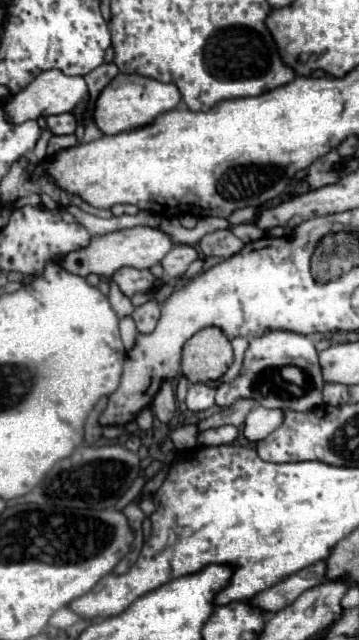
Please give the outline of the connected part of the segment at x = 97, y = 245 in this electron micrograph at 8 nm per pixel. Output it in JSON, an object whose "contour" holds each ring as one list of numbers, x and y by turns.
{"contour":[[134,226,134,228,118,230,118,232,112,232,112,234,106,234,106,236,94,236,88,248,70,252,60,264,68,272,72,272,76,276,82,276,82,278,86,278,88,274,98,274,102,278,112,278,112,274,118,268,124,268,124,266,132,266,132,268,152,268,174,246,176,244,172,242,172,238,166,232,162,232,158,228,150,228,150,226]]}

